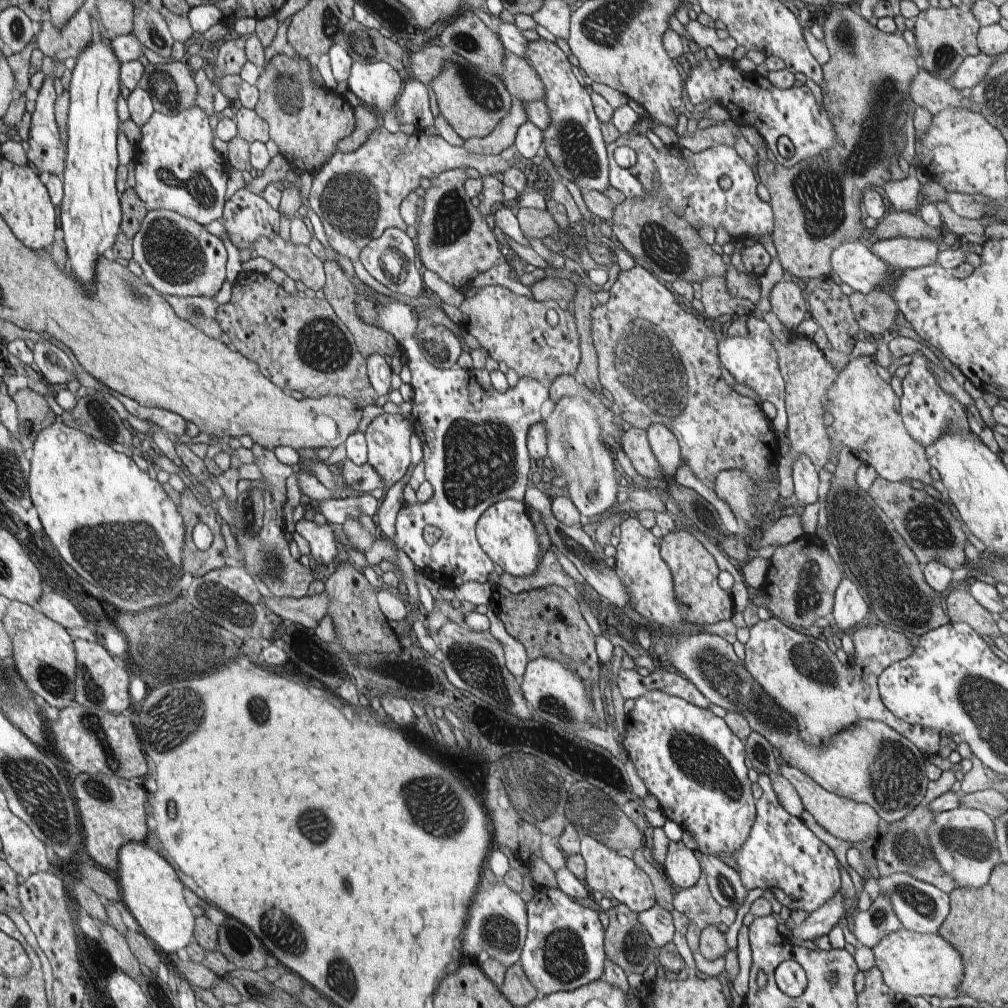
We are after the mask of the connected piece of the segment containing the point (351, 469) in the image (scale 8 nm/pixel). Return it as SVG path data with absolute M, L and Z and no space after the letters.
M346 459L345 461L341 475L344 477L346 489L357 495L370 493L376 489L384 490L381 477L369 463L356 465L352 463L352 460Z

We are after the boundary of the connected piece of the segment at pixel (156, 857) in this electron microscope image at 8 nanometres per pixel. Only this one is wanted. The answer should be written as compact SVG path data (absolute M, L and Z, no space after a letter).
M128 842L119 851L119 870L116 873L121 902L138 922L139 930L155 944L156 949L175 957L175 953L185 949L194 938L196 918L184 898L186 884L182 884L176 870L161 854L136 842Z

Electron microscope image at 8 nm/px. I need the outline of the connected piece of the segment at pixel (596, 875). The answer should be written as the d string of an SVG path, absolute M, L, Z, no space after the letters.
M593 836L582 838L580 854L585 861L585 885L591 893L600 892L610 898L613 897L636 914L653 908L659 902L647 873L641 870L630 858L620 856L613 849L600 844L598 840L594 840Z

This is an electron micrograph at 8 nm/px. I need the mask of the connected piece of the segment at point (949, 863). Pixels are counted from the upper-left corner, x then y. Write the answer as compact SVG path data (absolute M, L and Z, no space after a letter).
M961 804L954 810L938 813L933 819L933 826L929 827L928 836L935 860L962 888L978 889L985 886L992 870L1000 863L993 816L977 808Z

